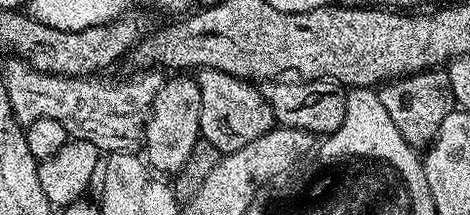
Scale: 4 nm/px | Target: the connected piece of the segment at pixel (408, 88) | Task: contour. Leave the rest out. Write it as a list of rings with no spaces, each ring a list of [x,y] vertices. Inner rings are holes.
[[[444,70],[416,72],[413,76],[401,76],[399,80],[390,80],[379,85],[378,91],[382,106],[386,106],[394,126],[398,126],[398,134],[407,144],[417,150],[427,149],[435,140],[442,126],[442,118],[453,107],[454,101],[448,86],[448,73]]]

